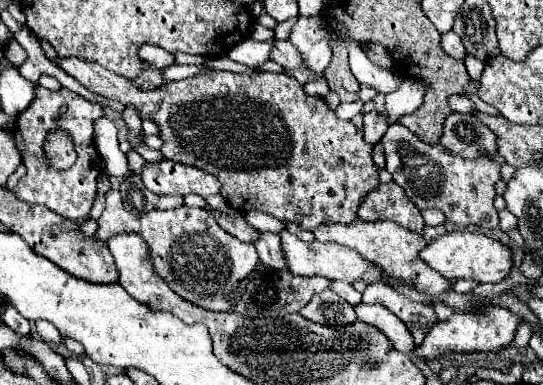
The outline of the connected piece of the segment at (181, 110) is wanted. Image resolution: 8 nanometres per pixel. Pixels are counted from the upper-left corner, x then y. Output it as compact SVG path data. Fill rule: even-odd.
M57 57L55 65L67 75L77 79L91 93L119 101L123 105L135 105L141 119L153 119L163 137L161 153L183 165L201 167L207 173L219 177L223 185L223 197L237 211L259 209L281 221L297 223L303 229L315 229L327 223L351 223L357 219L357 207L367 191L379 185L377 165L371 159L373 147L365 143L363 131L351 121L337 119L323 97L311 97L303 91L303 85L289 75L281 73L255 73L239 75L227 71L199 73L195 77L173 81L157 87L155 91L141 91L129 79L111 73L109 69L79 61L77 57Z

